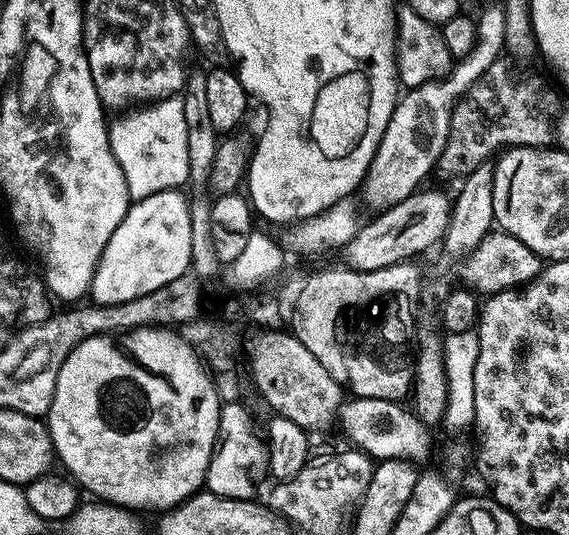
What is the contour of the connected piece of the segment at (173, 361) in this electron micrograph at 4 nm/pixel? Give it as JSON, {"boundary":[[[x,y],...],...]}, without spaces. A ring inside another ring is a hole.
{"boundary":[[[137,328],[134,332],[120,333],[116,339],[113,336],[87,338],[79,342],[79,346],[71,350],[71,354],[67,354],[67,362],[63,362],[55,382],[55,394],[49,407],[47,427],[59,464],[66,468],[64,471],[74,481],[94,492],[97,495],[94,497],[125,508],[145,506],[157,508],[156,510],[168,510],[174,508],[176,504],[183,503],[188,496],[194,496],[205,488],[205,475],[213,457],[213,448],[217,444],[221,405],[221,396],[217,392],[214,377],[205,367],[201,357],[181,335],[169,328]]]}

